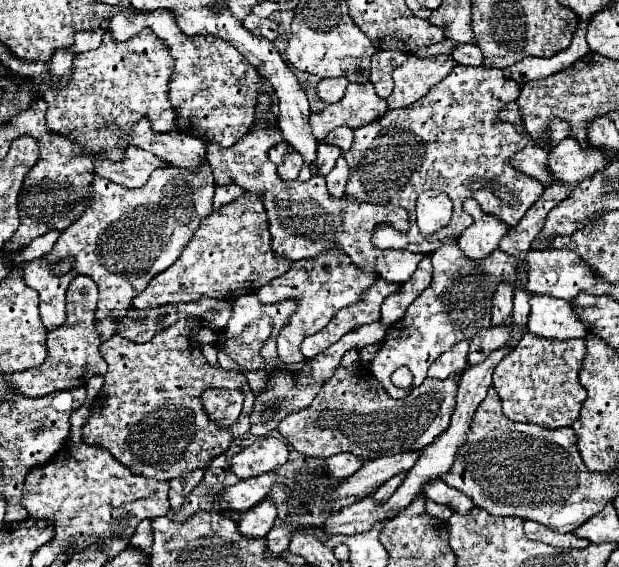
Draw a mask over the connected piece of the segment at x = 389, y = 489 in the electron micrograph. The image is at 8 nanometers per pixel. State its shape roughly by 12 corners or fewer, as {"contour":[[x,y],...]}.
{"contour":[[407,473],[391,477],[375,491],[377,503],[387,501]]}

